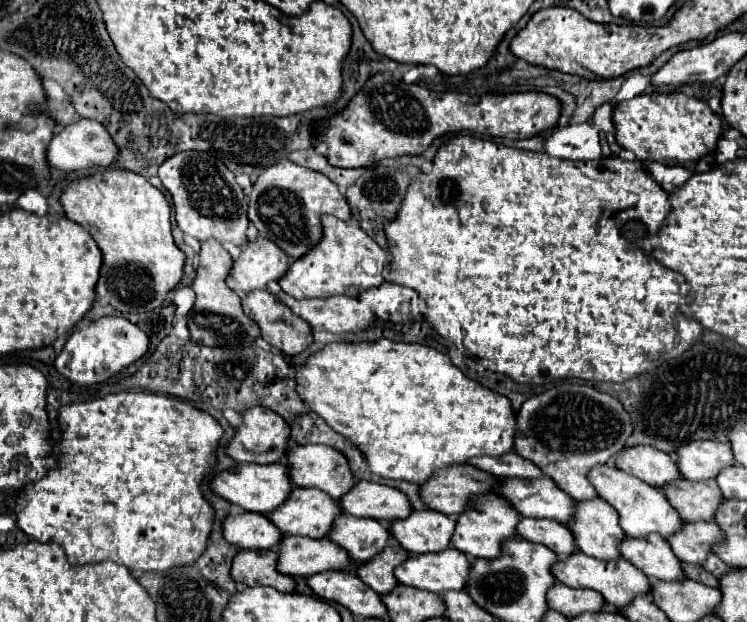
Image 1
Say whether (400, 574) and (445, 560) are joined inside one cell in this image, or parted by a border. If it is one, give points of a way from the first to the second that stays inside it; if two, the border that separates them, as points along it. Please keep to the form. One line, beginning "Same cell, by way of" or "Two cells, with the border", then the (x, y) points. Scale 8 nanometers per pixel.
Same cell, by way of (412, 574), (433, 560)

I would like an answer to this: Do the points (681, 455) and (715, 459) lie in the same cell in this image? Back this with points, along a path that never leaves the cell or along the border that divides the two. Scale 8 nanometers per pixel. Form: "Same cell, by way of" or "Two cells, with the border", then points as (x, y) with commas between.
Same cell, by way of (698, 454)

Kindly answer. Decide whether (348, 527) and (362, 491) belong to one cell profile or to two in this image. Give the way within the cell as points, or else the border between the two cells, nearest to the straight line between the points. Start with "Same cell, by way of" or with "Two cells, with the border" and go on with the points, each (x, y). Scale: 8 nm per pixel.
Two cells, with the border (342, 513), (350, 514), (352, 517), (373, 518), (373, 520), (382, 521), (385, 524), (387, 524)

